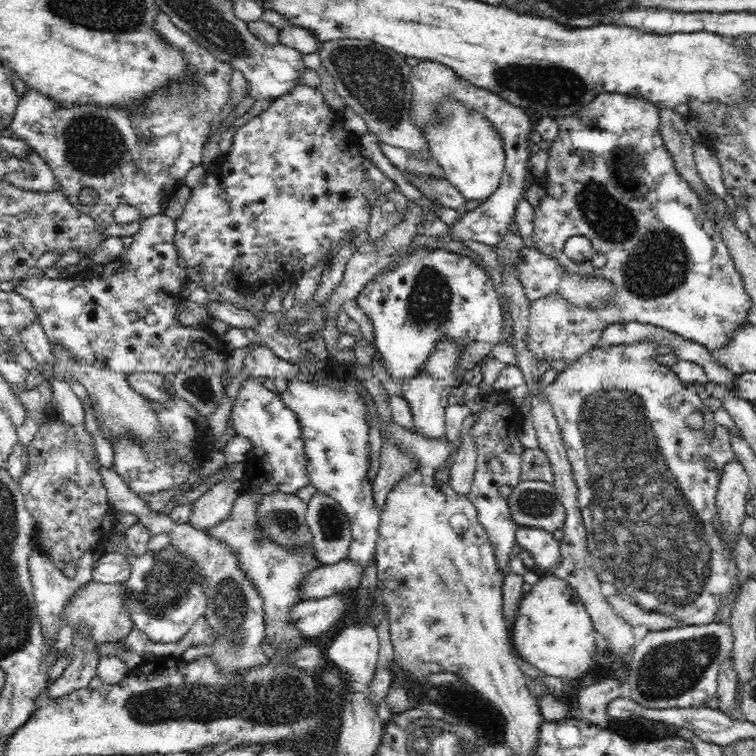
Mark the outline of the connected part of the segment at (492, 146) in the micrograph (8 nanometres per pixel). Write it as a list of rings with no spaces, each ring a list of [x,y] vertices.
[[[453,91],[435,104],[434,115],[419,123],[418,132],[426,141],[426,148],[438,159],[448,179],[469,200],[485,201],[498,190],[506,168],[506,149],[501,131],[494,126],[484,111],[478,111],[473,104],[466,103]]]

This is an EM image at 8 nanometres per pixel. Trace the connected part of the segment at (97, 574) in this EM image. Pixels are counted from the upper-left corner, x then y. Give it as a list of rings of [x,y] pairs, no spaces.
[[[124,552],[104,553],[93,568],[95,582],[114,584],[127,583],[132,574],[130,558]]]

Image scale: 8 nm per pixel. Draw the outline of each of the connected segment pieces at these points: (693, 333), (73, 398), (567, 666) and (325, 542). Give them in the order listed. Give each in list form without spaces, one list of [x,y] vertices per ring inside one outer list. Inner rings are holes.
[[[601,92],[594,102],[590,102],[580,113],[571,117],[562,117],[559,121],[559,133],[551,144],[551,155],[548,161],[546,174],[546,196],[534,207],[535,233],[534,242],[538,245],[540,253],[558,261],[558,266],[562,269],[563,276],[578,277],[578,281],[590,281],[596,277],[602,277],[602,281],[610,282],[610,294],[606,298],[599,299],[598,302],[573,302],[572,298],[558,290],[552,290],[542,296],[532,300],[529,306],[528,322],[526,332],[522,334],[522,345],[530,351],[532,357],[538,362],[562,361],[571,363],[578,360],[582,354],[592,350],[598,344],[603,344],[604,330],[611,324],[621,322],[640,322],[642,324],[653,324],[664,328],[664,330],[675,332],[684,339],[691,339],[698,344],[703,344],[710,352],[721,352],[737,336],[742,329],[750,326],[749,316],[752,312],[752,297],[746,290],[742,275],[735,269],[733,258],[730,256],[728,248],[724,245],[724,239],[714,226],[714,218],[709,216],[707,208],[698,196],[698,192],[690,188],[688,181],[681,177],[677,166],[670,156],[669,150],[665,147],[661,132],[659,131],[659,118],[656,108],[648,100],[638,98],[634,94],[622,94]],[[572,236],[586,236],[592,242],[591,253],[602,253],[607,257],[607,263],[603,267],[594,267],[590,262],[590,257],[577,264],[574,260],[564,254],[564,246],[568,238]]]
[[[50,377],[53,386],[53,405],[64,422],[79,424],[84,420],[84,404],[70,389],[68,382]]]
[[[549,575],[540,578],[537,584],[532,586],[532,590],[523,595],[516,610],[514,624],[509,628],[510,644],[516,649],[519,655],[532,664],[534,668],[542,670],[544,674],[558,676],[563,679],[577,679],[586,674],[598,662],[594,652],[594,632],[593,622],[589,611],[585,608],[585,603],[581,601],[580,595],[572,589],[566,580]]]
[[[317,492],[308,503],[305,522],[312,535],[310,543],[322,565],[336,564],[349,556],[352,524],[332,498]]]

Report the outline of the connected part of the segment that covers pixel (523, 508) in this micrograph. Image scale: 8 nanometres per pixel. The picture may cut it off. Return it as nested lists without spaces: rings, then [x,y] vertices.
[[[523,480],[511,497],[510,509],[518,526],[542,528],[548,532],[562,529],[565,509],[552,482]]]

